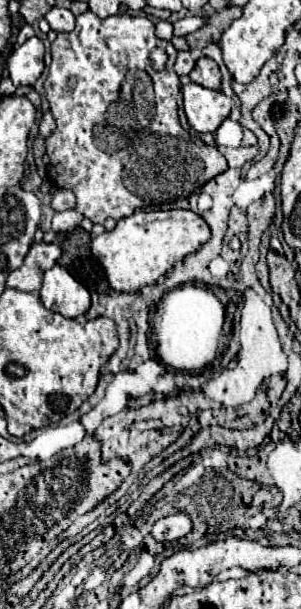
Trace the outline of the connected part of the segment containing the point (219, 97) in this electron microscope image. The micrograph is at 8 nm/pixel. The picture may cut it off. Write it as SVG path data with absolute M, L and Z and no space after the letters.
M189 83L183 87L183 99L185 99L185 113L189 119L189 125L197 133L215 131L223 119L229 117L233 101L219 89L207 89L197 83Z

